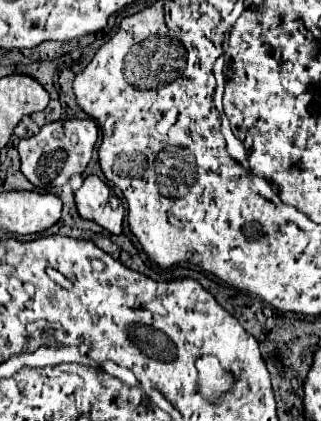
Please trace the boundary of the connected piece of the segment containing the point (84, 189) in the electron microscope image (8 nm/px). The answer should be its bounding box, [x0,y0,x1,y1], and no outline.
[74,175,124,235]

